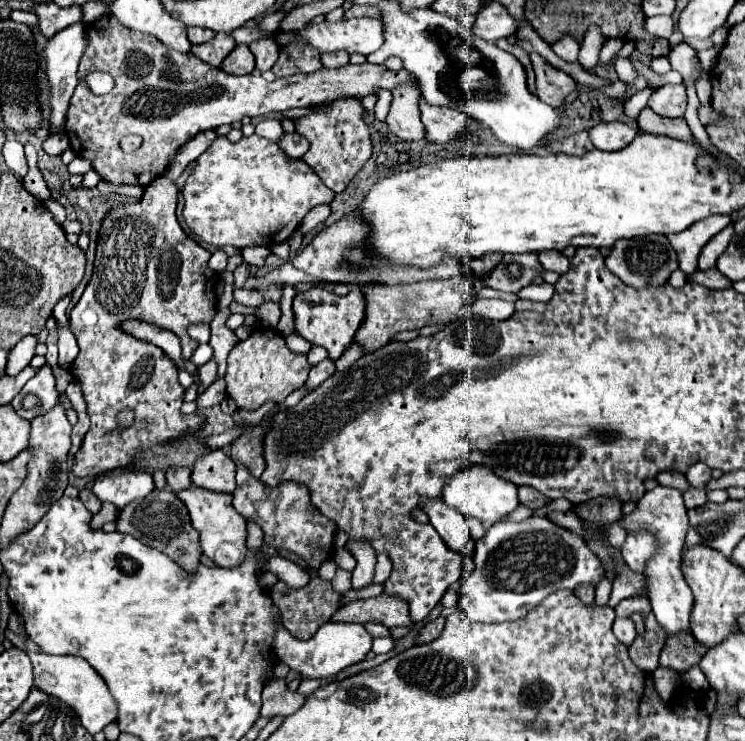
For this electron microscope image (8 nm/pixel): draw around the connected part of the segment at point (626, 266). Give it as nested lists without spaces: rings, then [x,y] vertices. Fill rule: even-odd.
[[[644,236],[644,238],[624,238],[618,240],[608,258],[606,258],[606,266],[610,272],[614,272],[624,284],[632,286],[632,288],[646,288],[646,286],[662,286],[668,282],[670,274],[674,270],[678,270],[678,256],[674,252],[674,248],[670,246],[666,236]]]

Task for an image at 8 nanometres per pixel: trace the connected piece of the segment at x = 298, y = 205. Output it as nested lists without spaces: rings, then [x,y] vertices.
[[[252,134],[236,144],[226,136],[214,140],[198,158],[182,196],[186,200],[184,220],[196,236],[216,248],[218,244],[246,248],[274,246],[288,240],[314,206],[332,202],[334,192],[322,184],[304,160],[292,158],[290,162],[278,144]]]

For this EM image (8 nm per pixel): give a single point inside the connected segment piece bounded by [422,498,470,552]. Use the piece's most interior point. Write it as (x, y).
(451, 525)

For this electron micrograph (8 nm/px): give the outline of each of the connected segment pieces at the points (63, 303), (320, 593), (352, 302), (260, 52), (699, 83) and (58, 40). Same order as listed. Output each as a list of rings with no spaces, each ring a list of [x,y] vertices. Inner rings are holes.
[[[66,296],[66,298],[62,298],[58,304],[56,304],[56,308],[54,308],[54,318],[58,320],[58,324],[62,326],[62,328],[68,328],[70,330],[70,324],[68,324],[68,318],[66,318],[66,308],[68,308],[68,302],[70,302],[70,296]]]
[[[314,578],[310,580],[304,588],[300,590],[292,590],[288,588],[284,582],[276,582],[272,586],[272,596],[276,602],[276,608],[282,614],[282,624],[284,628],[300,640],[306,640],[310,636],[314,636],[314,632],[318,630],[318,626],[322,626],[324,622],[330,620],[330,616],[338,610],[338,602],[340,602],[340,594],[336,594],[330,586],[330,582],[324,582],[322,578]]]
[[[312,288],[308,292],[298,292],[294,296],[292,308],[294,308],[294,332],[306,338],[310,344],[324,346],[328,350],[328,356],[336,360],[354,340],[354,332],[358,330],[358,324],[362,322],[364,300],[358,288],[352,288],[348,296],[338,296],[322,288]]]
[[[268,38],[268,40],[256,40],[256,42],[252,42],[248,48],[250,48],[250,52],[254,54],[254,58],[256,58],[256,68],[258,68],[260,72],[270,70],[270,68],[274,66],[278,54],[280,54],[280,48],[278,48],[278,44],[274,44],[272,38]]]
[[[702,74],[696,81],[696,92],[698,92],[698,98],[700,98],[700,104],[708,104],[711,101],[712,85],[710,82],[710,76],[708,74]]]
[[[76,22],[72,26],[68,26],[66,30],[58,32],[56,36],[52,36],[44,48],[44,56],[46,56],[46,74],[50,80],[50,118],[52,118],[52,128],[56,130],[64,130],[64,122],[66,122],[66,110],[70,104],[70,96],[78,84],[78,76],[76,76],[76,68],[78,62],[84,54],[88,46],[88,36],[86,36],[86,22]]]

